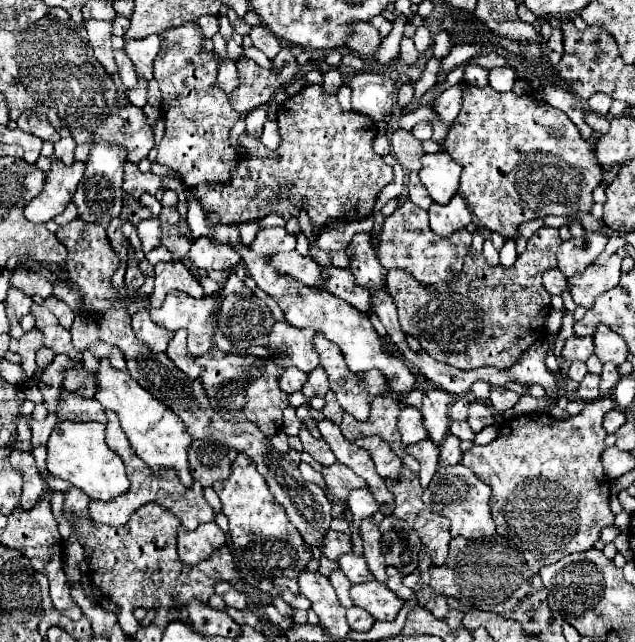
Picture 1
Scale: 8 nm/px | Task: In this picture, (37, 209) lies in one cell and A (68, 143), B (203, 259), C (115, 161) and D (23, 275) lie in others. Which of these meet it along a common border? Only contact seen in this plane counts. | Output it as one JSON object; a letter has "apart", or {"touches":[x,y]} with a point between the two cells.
{"A":{"touches":[63,162]},"B":"apart","C":{"touches":[78,181]},"D":"apart"}

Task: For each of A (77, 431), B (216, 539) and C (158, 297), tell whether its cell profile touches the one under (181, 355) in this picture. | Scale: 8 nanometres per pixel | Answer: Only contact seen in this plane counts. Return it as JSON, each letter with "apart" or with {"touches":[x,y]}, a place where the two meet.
{"A":"apart","B":"apart","C":"apart"}

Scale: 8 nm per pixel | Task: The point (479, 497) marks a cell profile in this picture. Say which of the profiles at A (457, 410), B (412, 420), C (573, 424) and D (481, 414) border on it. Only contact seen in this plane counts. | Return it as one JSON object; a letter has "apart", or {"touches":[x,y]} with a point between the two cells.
{"A":"apart","B":"apart","C":{"touches":[490,495]},"D":"apart"}

